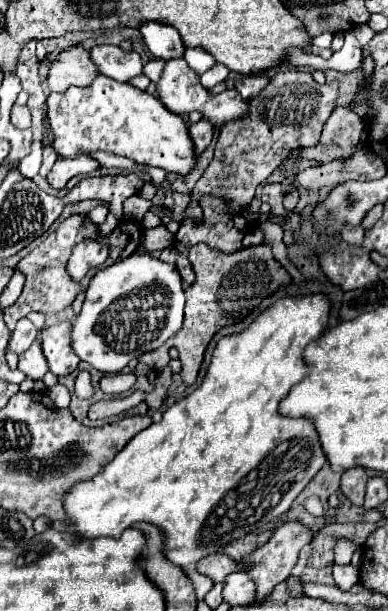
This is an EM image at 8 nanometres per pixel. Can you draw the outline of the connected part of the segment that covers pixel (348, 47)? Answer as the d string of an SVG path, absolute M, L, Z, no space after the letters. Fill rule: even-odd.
M353 31L343 33L345 45L341 51L333 53L333 57L327 61L327 67L335 67L337 71L343 71L343 67L349 67L349 71L357 71L361 67L363 55L361 55L361 45L355 39Z

